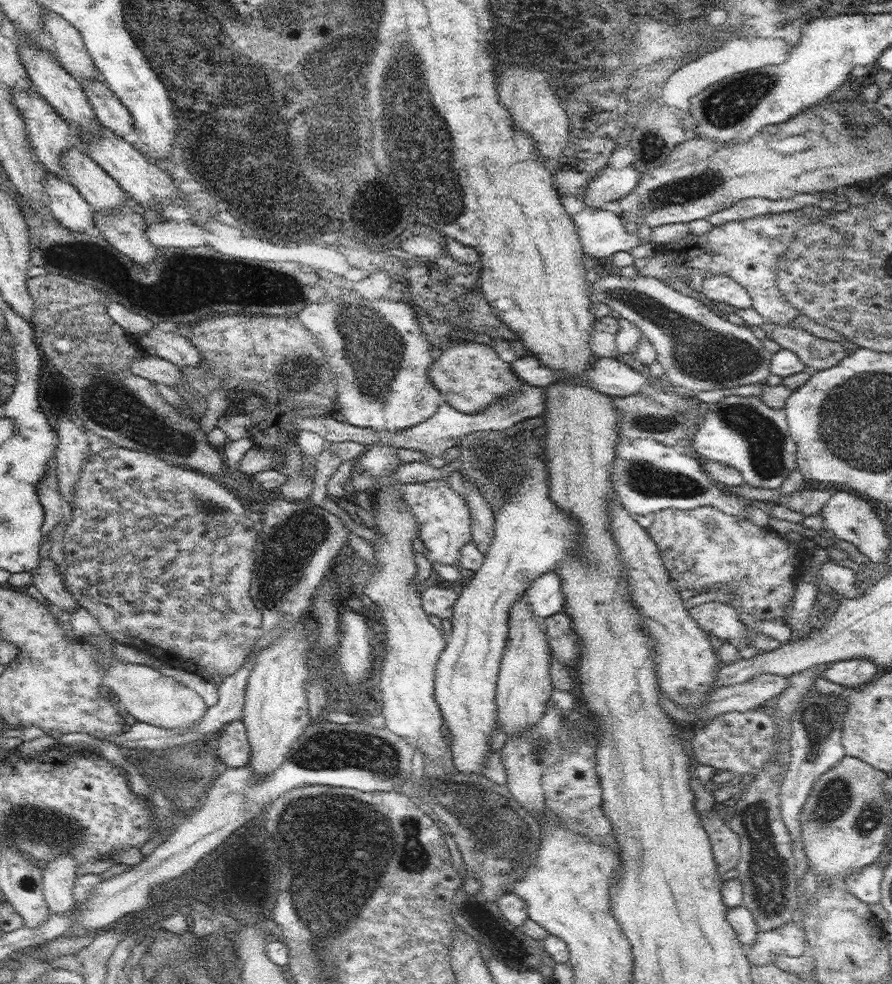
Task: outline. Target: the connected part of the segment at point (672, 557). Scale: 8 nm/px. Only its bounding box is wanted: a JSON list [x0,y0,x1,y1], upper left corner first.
[647,506,809,620]

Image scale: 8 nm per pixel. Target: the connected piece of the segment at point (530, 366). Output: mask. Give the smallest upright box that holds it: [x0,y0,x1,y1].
[512,354,567,387]

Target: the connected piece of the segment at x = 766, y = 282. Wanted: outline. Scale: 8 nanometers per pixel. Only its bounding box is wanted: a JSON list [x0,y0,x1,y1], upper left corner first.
[633,211,808,325]

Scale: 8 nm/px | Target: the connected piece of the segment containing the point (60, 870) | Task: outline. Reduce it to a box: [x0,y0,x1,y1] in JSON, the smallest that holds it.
[43,853,78,915]

